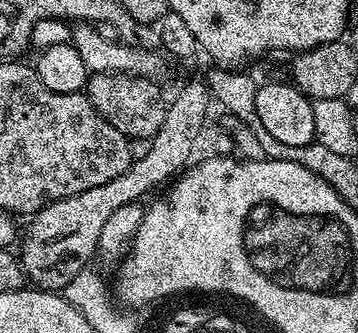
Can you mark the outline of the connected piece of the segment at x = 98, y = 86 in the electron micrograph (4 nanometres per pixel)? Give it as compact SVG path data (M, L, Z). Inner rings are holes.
M97 72L88 78L85 94L91 100L93 109L97 109L97 113L101 113L101 117L105 117L105 121L109 121L109 125L113 125L113 129L117 129L132 141L138 141L138 139L149 141L157 133L157 129L161 129L161 121L165 121L167 112L168 100L163 99L163 91L158 87L159 85L156 80L142 79L140 75Z

